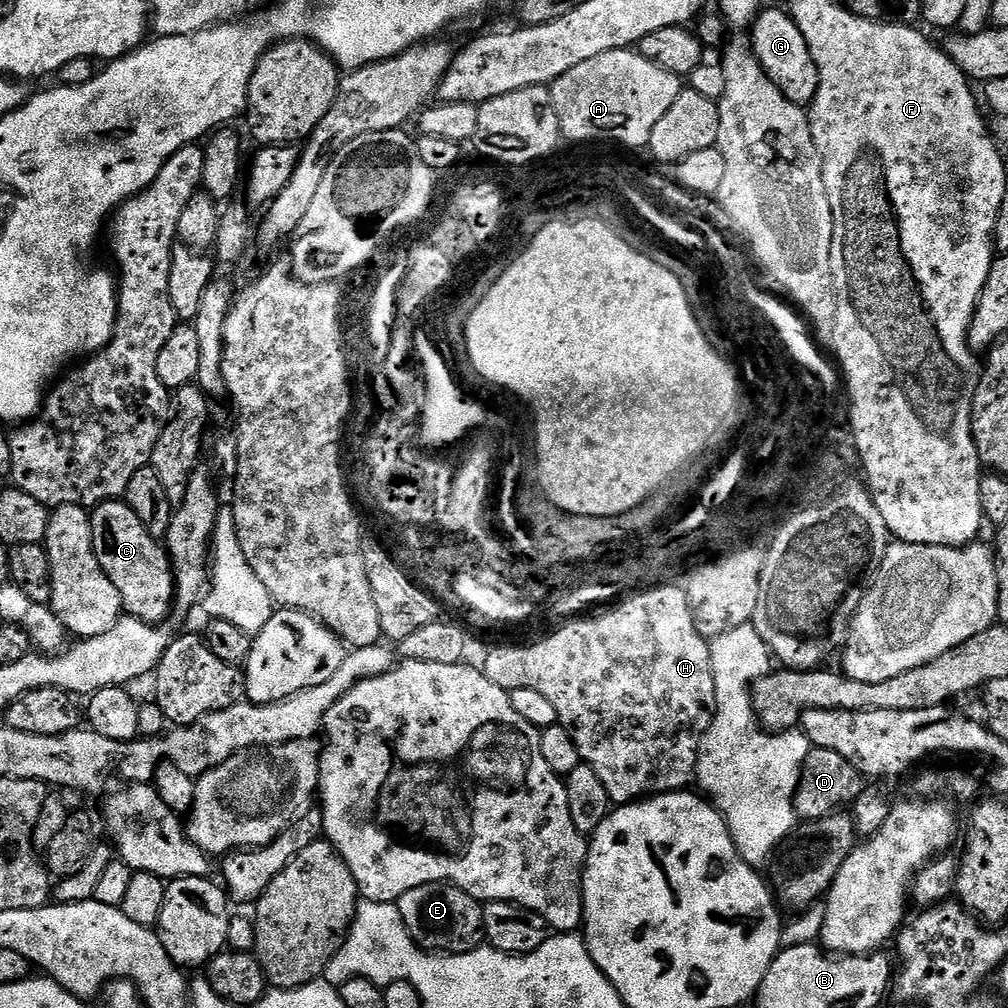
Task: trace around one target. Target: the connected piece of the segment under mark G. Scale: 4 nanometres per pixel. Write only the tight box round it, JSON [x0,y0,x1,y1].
[750,7,820,107]

